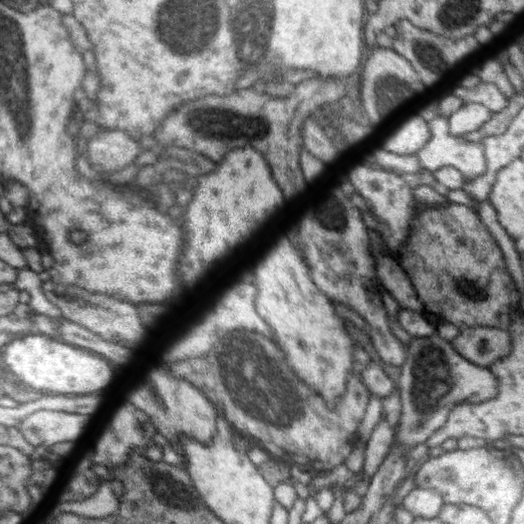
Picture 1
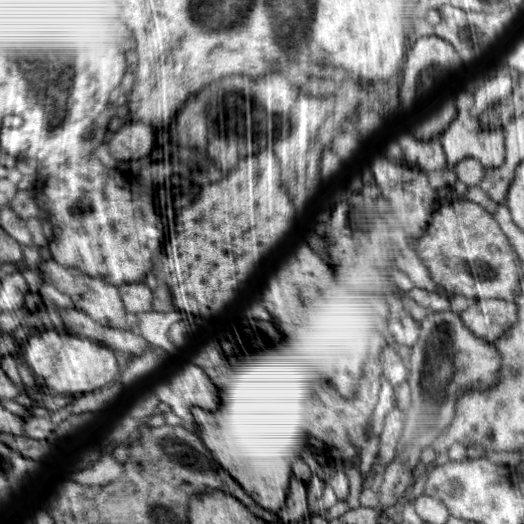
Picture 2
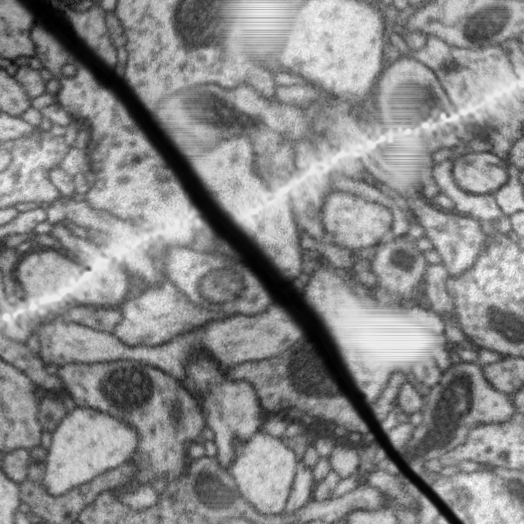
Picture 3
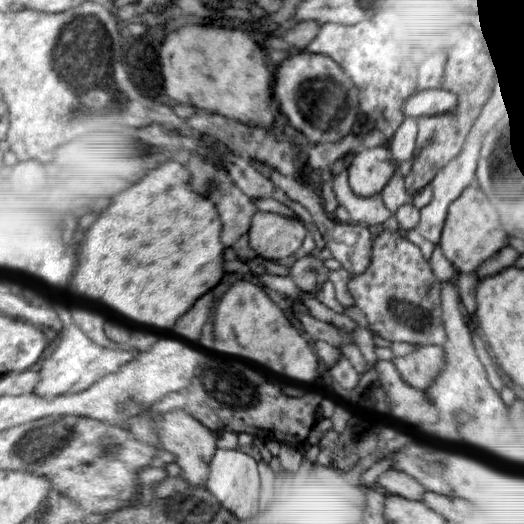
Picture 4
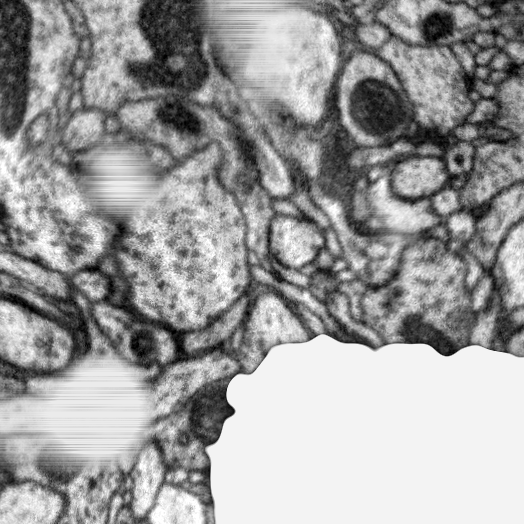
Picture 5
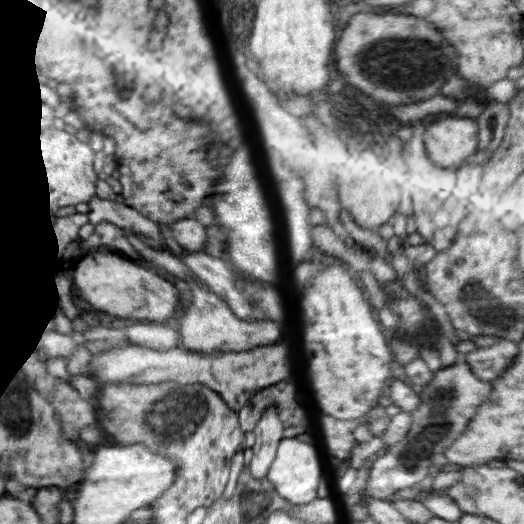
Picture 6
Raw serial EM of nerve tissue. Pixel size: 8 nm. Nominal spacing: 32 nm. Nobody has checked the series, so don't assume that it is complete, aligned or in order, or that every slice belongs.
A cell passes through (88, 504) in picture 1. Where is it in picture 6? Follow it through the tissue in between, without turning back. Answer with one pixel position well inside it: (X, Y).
(197, 517)

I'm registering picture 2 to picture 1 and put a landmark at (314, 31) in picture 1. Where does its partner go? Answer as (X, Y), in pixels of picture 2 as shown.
(359, 27)

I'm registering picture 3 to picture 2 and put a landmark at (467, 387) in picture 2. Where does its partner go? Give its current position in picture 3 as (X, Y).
(484, 422)

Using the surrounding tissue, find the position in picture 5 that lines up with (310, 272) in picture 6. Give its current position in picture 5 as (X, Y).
(250, 299)

